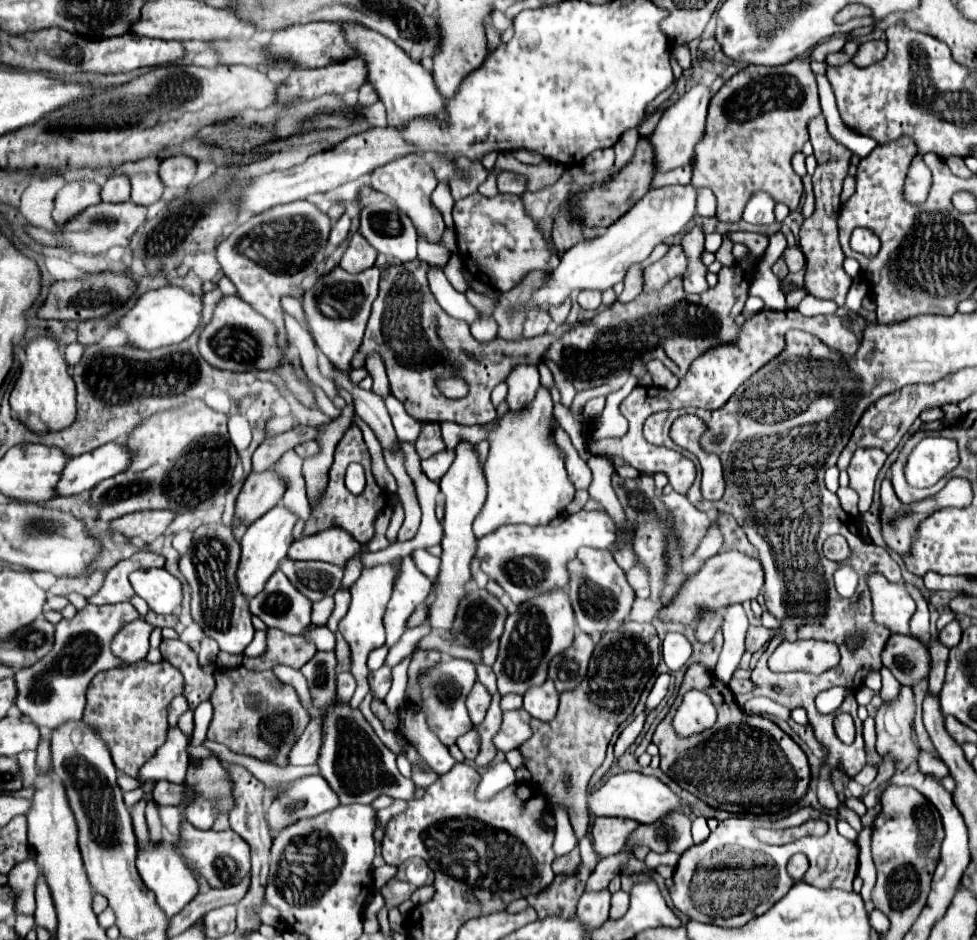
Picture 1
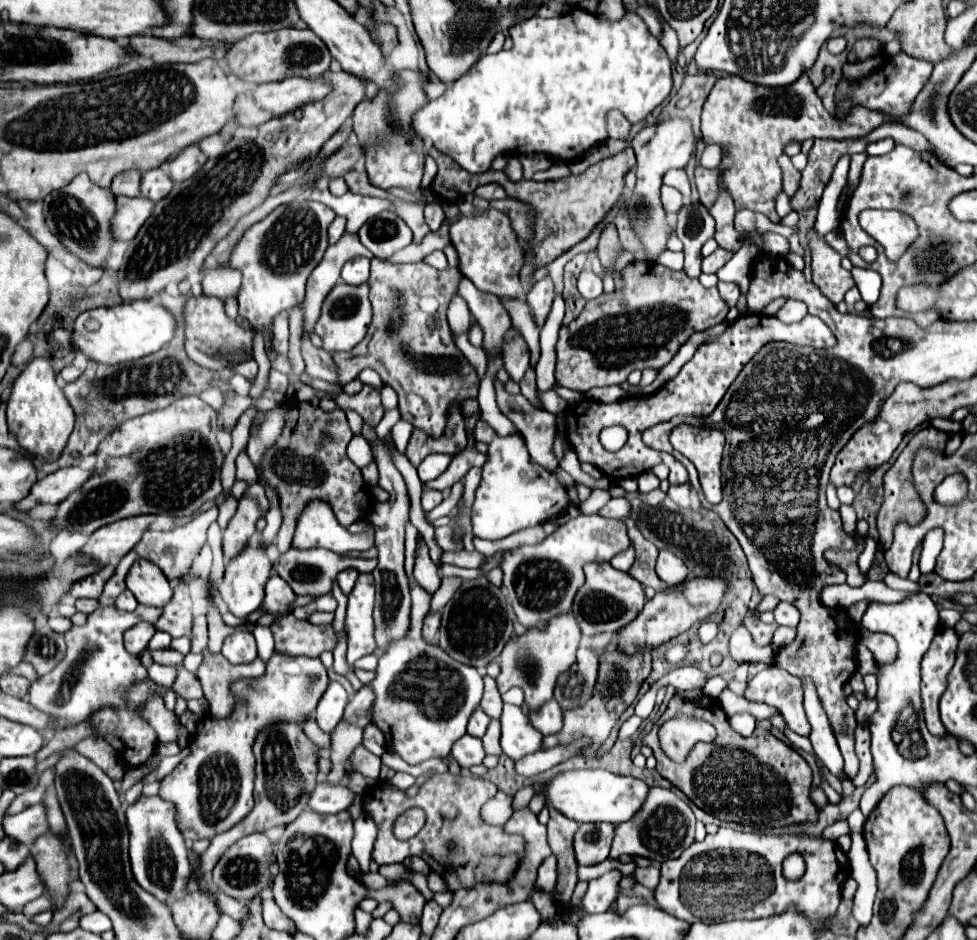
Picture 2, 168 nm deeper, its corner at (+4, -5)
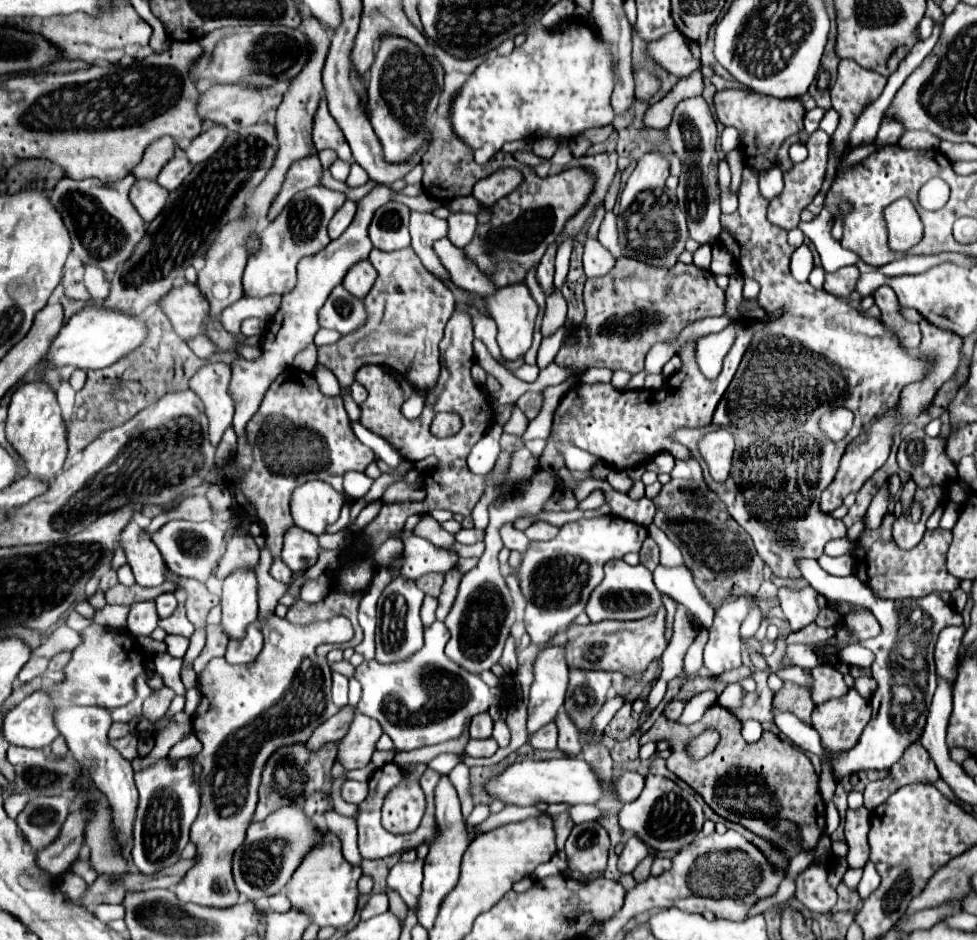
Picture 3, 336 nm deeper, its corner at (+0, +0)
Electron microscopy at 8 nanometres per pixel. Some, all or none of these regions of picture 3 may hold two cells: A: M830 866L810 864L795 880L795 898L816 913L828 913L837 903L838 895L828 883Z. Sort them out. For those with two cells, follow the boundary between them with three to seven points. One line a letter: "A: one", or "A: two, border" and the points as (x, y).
A: one

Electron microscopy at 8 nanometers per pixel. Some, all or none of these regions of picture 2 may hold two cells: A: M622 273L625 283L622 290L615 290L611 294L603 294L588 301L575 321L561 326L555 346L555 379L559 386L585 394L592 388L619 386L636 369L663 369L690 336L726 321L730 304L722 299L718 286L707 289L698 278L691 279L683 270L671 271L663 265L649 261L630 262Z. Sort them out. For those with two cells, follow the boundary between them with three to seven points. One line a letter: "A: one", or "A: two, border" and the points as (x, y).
A: one

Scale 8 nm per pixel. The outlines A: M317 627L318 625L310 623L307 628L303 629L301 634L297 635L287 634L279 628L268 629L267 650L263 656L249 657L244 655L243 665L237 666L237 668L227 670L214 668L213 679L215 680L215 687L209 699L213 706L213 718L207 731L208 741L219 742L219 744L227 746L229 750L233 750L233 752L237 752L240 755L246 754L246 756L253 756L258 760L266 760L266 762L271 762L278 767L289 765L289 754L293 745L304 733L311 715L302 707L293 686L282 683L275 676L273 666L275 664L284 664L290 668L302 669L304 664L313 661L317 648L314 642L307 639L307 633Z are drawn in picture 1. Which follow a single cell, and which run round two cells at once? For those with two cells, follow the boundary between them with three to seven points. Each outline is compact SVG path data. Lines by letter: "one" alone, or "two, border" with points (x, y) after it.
A: two, border (243, 665), (257, 670), (264, 668), (272, 669)

